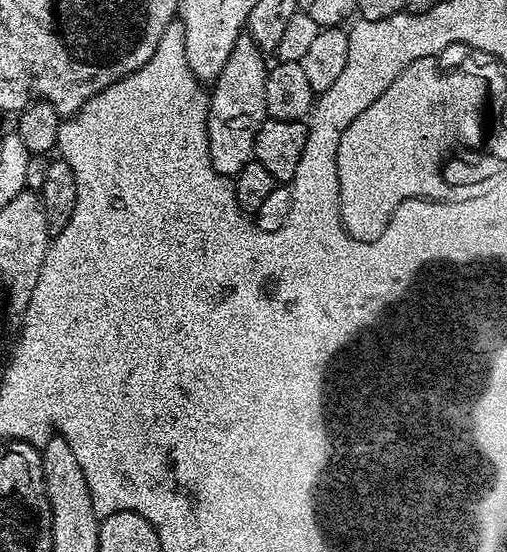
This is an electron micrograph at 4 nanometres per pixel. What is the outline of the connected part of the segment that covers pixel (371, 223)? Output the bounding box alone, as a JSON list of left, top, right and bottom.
[334,56,487,240]

